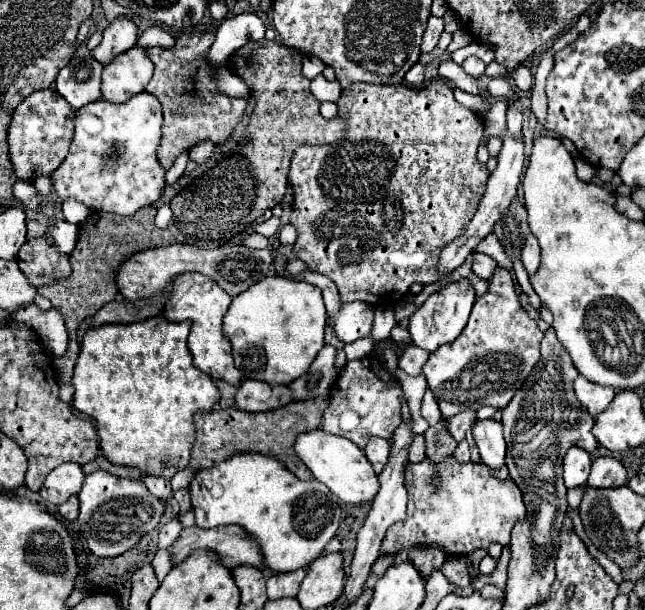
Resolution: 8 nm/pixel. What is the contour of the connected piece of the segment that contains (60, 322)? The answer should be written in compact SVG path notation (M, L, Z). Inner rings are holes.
M30 303L28 307L22 307L20 311L12 313L12 319L22 321L36 329L44 345L52 351L54 357L62 357L68 347L68 333L64 327L64 319L56 309L42 311L36 303Z

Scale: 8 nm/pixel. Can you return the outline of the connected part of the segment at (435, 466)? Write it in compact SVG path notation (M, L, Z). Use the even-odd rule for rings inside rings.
M454 457L442 459L440 463L432 463L430 459L424 459L422 463L408 463L408 465L406 465L406 469L404 469L404 485L406 485L406 489L408 489L408 517L406 517L404 521L398 521L398 523L394 523L394 525L392 525L392 527L386 531L386 537L384 537L384 541L382 541L382 551L380 551L382 555L396 555L396 553L400 553L402 549L408 549L408 547L420 547L420 545L438 545L438 547L442 547L442 549L444 549L444 551L446 551L450 557L454 557L454 555L466 555L466 553L470 553L470 551L474 551L474 549L488 549L492 543L508 545L508 543L510 543L510 531L512 531L514 523L526 517L524 499L522 499L522 493L520 493L520 489L516 487L516 483L514 483L512 479L506 479L506 481L502 481L502 479L494 477L492 473L488 473L488 469L484 467L484 463L472 463L472 461L468 461L468 463L458 463ZM434 477L438 477L438 479L440 479L438 487L434 485Z

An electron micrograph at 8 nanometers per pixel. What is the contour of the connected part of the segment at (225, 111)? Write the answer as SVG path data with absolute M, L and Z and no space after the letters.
M208 29L208 31L200 31L200 33L180 31L180 33L174 33L174 41L176 43L172 47L168 47L168 49L164 49L164 47L146 49L146 55L150 57L150 61L156 67L154 69L154 77L146 85L146 91L150 95L154 95L156 99L160 99L160 105L162 105L162 111L164 111L162 141L160 141L160 147L158 147L158 159L160 159L160 165L164 169L170 169L180 153L190 151L194 145L198 145L202 141L210 141L214 145L222 145L230 137L230 133L234 131L236 123L242 119L242 115L244 115L244 111L248 107L248 99L246 97L234 99L234 97L228 97L228 95L220 93L218 87L216 87L214 67L208 63L208 47L212 47L212 39L216 35L214 31L216 29Z

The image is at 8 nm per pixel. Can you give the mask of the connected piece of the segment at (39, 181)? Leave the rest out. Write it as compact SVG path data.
M40 175L34 179L34 185L40 193L40 205L46 205L48 203L48 193L52 189L52 175Z

